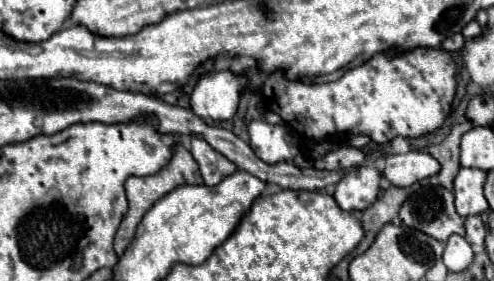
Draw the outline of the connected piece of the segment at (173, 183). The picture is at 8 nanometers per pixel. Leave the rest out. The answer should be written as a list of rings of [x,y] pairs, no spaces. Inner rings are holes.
[[[175,143],[173,145],[173,157],[169,159],[169,163],[157,171],[155,175],[147,175],[147,177],[129,177],[127,183],[125,183],[125,189],[127,189],[127,201],[129,201],[129,211],[125,215],[125,219],[121,221],[121,227],[115,235],[115,247],[117,247],[117,253],[121,255],[123,249],[129,245],[131,241],[131,235],[135,233],[135,227],[139,225],[139,221],[143,219],[145,211],[163,195],[167,195],[169,191],[181,187],[181,185],[203,185],[203,179],[201,179],[201,173],[199,173],[199,165],[197,161],[191,157],[191,153],[181,145],[181,143]]]

